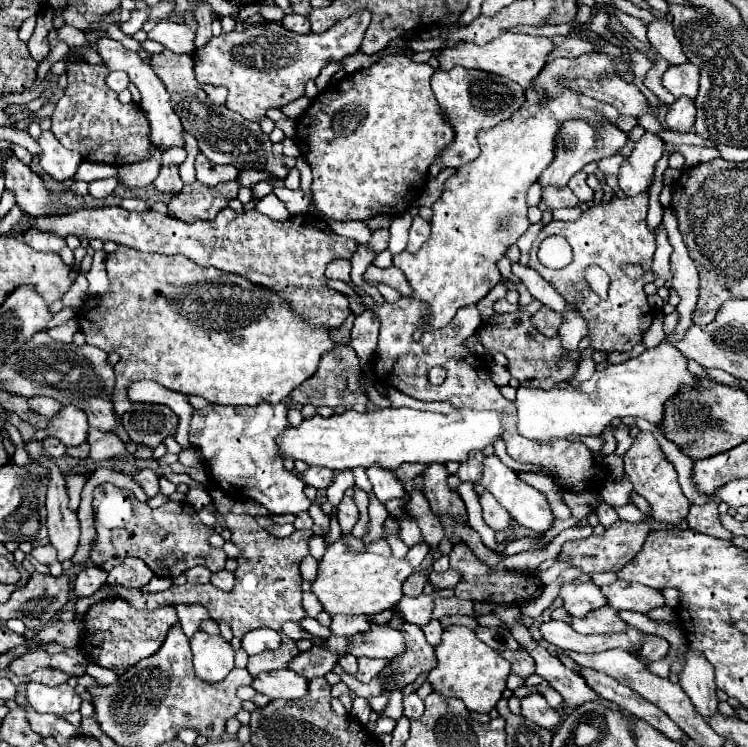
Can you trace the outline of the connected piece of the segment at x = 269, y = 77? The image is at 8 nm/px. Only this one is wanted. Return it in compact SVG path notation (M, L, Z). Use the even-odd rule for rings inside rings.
M360 9L348 19L340 19L324 33L296 35L276 21L244 25L244 29L212 37L206 47L196 49L196 79L202 85L224 85L228 89L226 107L240 113L248 121L260 121L266 117L268 109L280 109L286 103L304 97L306 81L316 79L322 67L356 53L368 23L370 11Z

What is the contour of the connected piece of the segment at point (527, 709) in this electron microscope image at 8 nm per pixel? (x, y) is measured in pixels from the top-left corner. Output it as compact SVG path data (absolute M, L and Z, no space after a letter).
M530 693L522 699L522 717L532 719L536 725L544 729L554 729L560 723L560 715L556 709L548 705L548 701L540 693Z

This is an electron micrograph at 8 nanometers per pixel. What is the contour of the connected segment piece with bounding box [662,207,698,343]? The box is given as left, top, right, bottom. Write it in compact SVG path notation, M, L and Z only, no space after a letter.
M668 207L664 211L664 221L662 221L666 233L668 233L668 241L674 247L672 253L672 287L680 293L680 321L674 329L674 333L666 335L662 341L664 343L676 343L684 337L684 333L688 331L688 327L692 325L692 315L696 311L696 303L698 303L698 271L696 265L692 263L688 249L682 241L682 235L678 231L678 221L674 211Z

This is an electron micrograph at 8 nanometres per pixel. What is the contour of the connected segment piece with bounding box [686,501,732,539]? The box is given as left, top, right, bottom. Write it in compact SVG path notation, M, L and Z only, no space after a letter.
M712 501L703 505L690 505L688 513L688 525L690 529L706 535L732 539L732 535L722 527L719 520L718 503Z

